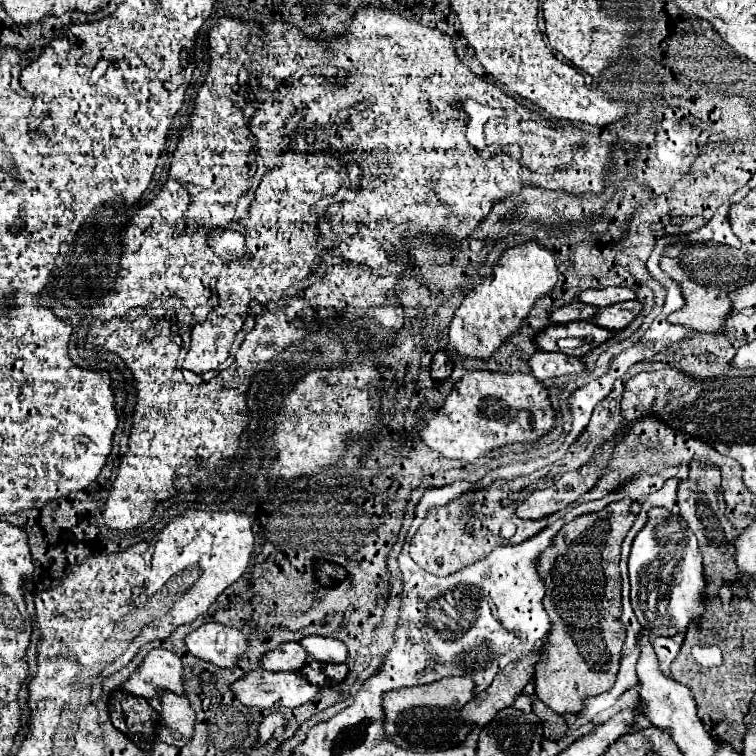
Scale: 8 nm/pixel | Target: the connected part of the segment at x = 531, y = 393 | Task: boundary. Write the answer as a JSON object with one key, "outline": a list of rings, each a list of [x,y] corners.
{"outline":[[[468,371],[464,379],[454,383],[446,407],[438,413],[422,407],[418,417],[426,421],[420,439],[430,449],[440,451],[448,459],[462,459],[468,463],[510,443],[536,443],[556,427],[556,409],[552,407],[550,393],[542,381],[534,379],[530,373]]]}

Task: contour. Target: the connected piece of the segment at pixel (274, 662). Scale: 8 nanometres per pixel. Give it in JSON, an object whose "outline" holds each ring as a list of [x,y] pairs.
{"outline":[[[284,643],[276,651],[270,651],[262,659],[262,667],[268,671],[300,671],[312,659],[300,643]]]}

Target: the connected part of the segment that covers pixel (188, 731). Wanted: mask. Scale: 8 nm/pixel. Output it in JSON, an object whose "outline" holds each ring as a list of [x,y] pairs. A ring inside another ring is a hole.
{"outline":[[[164,695],[164,703],[160,703],[160,721],[164,727],[160,727],[158,739],[172,747],[184,747],[194,735],[196,719],[186,697]]]}

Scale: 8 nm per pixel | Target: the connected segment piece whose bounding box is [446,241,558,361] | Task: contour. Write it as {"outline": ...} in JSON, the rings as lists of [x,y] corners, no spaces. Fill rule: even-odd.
{"outline":[[[526,243],[526,245],[518,245],[518,247],[510,247],[502,253],[500,257],[500,265],[494,267],[494,273],[488,281],[482,281],[482,285],[478,285],[472,293],[466,295],[466,299],[462,301],[462,305],[458,307],[452,323],[450,323],[450,341],[446,345],[446,353],[456,361],[456,357],[460,359],[492,359],[492,355],[500,349],[500,345],[504,341],[508,341],[512,335],[520,333],[524,319],[528,317],[530,309],[534,307],[534,303],[546,295],[550,295],[556,287],[558,281],[558,271],[556,271],[556,263],[554,263],[554,253],[544,249],[538,243]]]}

